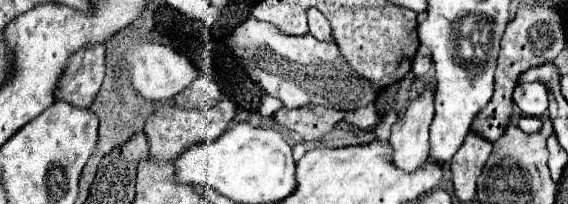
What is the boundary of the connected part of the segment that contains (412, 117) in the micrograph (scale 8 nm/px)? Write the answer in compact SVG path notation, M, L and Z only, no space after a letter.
M424 87L420 97L410 101L406 113L392 125L392 163L404 173L414 173L428 159L428 133L434 117L432 87Z

